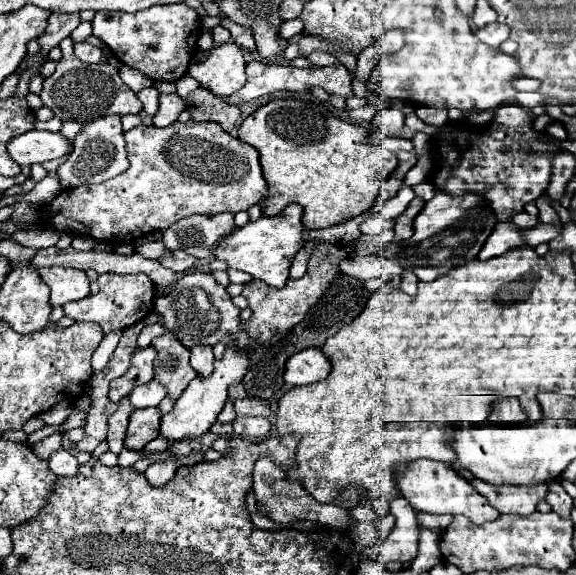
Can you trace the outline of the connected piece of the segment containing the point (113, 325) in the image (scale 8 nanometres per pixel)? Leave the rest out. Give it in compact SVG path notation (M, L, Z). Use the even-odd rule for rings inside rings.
M106 273L106 275L98 277L98 285L100 285L100 291L96 295L90 295L76 303L64 305L64 313L78 323L94 321L102 327L102 333L108 335L112 331L122 331L128 325L138 323L140 319L144 319L146 315L150 315L154 311L156 289L154 289L154 283L144 273L136 273L136 275Z

